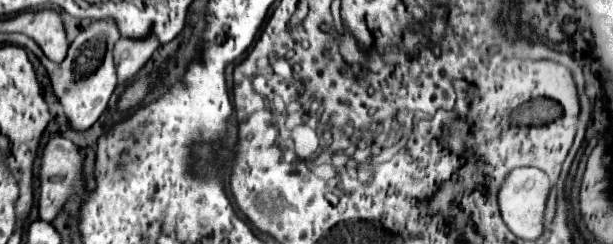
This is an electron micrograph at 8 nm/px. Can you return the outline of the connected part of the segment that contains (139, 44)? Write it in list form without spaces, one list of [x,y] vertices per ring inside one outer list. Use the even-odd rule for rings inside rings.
[[[154,33],[146,35],[144,39],[130,39],[122,37],[114,47],[114,61],[118,67],[118,81],[132,79],[144,63],[152,57],[152,53],[160,47],[160,41]]]

